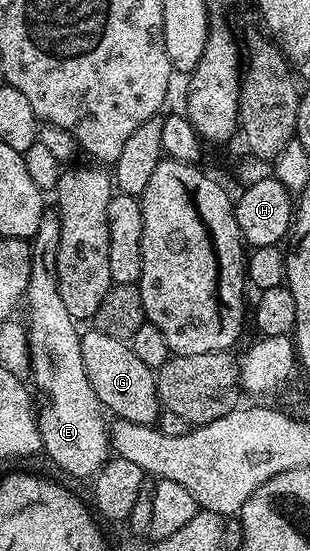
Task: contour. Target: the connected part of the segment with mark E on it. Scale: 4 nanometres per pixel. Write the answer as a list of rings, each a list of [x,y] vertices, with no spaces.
[[[47,210],[41,215],[39,230],[31,237],[31,274],[25,287],[24,307],[29,307],[27,329],[30,342],[31,379],[45,395],[49,408],[40,409],[37,428],[41,431],[44,455],[54,460],[56,467],[76,470],[82,478],[92,478],[111,459],[110,425],[105,424],[103,411],[95,390],[83,370],[81,332],[78,321],[67,314],[63,298],[59,298],[59,234],[58,213]]]

